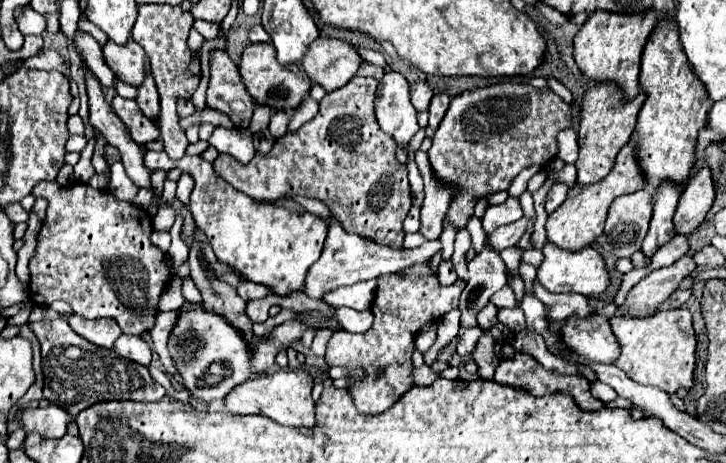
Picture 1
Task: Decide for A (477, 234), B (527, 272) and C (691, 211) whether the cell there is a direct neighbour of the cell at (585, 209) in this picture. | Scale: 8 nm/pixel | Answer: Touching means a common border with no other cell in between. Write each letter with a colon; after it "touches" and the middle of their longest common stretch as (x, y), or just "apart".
A: apart
B: apart
C: apart

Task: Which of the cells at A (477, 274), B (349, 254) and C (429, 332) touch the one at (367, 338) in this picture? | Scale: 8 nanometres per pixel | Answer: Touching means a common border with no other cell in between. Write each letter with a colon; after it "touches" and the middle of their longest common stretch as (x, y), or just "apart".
A: touches (460, 295)
B: touches (402, 270)
C: touches (419, 330)

